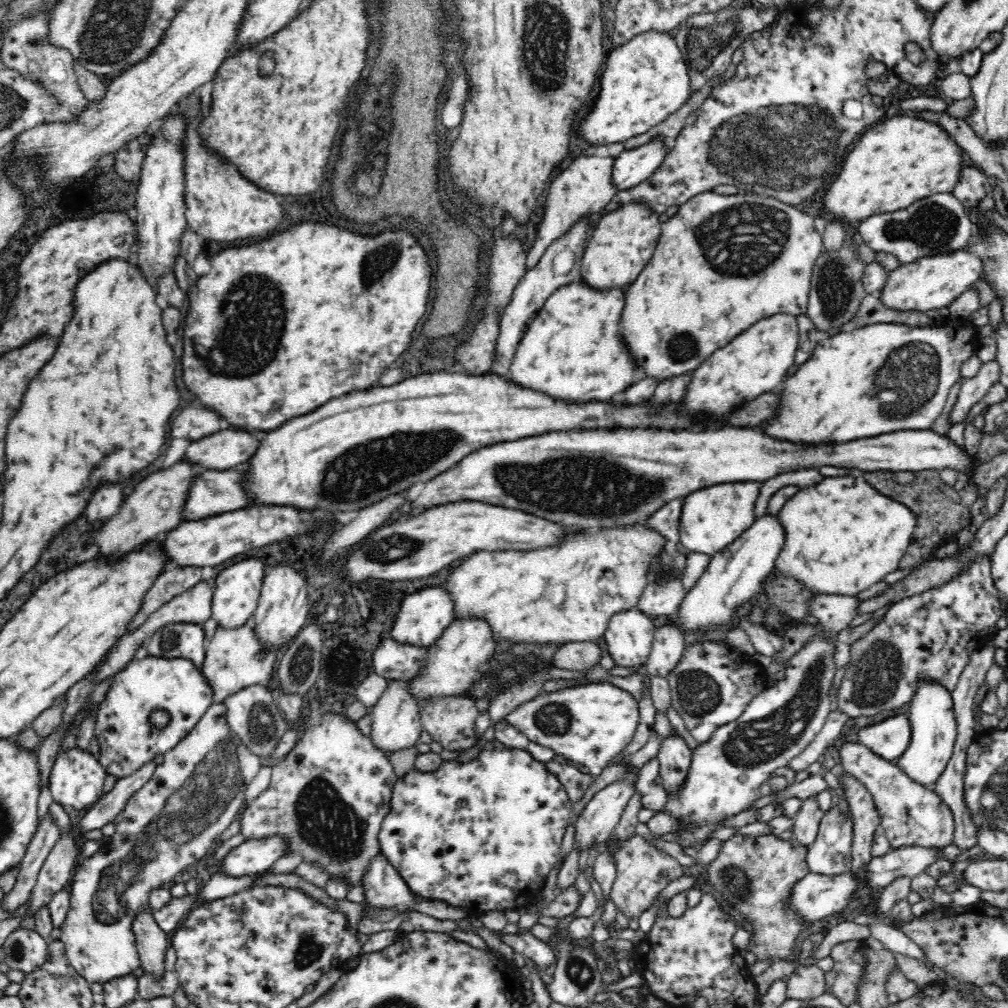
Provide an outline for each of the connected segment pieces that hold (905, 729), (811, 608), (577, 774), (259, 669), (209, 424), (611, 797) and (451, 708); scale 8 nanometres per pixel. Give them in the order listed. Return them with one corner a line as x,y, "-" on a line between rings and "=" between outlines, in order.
907,714
892,716
866,726
858,732
858,737
858,741
874,754
896,762
910,744
912,723
908,721
=
819,594
810,598
806,611
819,620
827,636
834,636
852,622
858,603
855,596
=
554,761
546,762
544,765
546,765
546,769
550,770
550,773
556,775
557,780
564,786
565,792
572,804
584,797
598,777
593,776
593,774
584,774
580,772
579,768
=
252,620
237,629
217,628
215,635
206,643
205,660
200,668
207,684
212,689
212,704
222,704
226,698
251,685
261,685
269,681
277,667
275,652
265,650
254,639
=
184,408
176,420
172,422
172,436
174,438
192,438
200,440
208,434
214,434
222,430
220,426
220,416
214,410
208,408
=
628,764
626,780
610,784
586,804
574,824
574,845
578,856
608,840
628,801
636,793
637,776
638,770
632,772
632,765
=
436,698
419,702
420,717
423,731
429,734
432,740
439,742
444,750
455,752
465,752
471,749
477,742
480,742
480,736
475,732
475,721
479,714
474,699
466,698

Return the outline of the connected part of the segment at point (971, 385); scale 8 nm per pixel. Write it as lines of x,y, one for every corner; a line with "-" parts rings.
994,360
982,364
974,377
964,379
960,392
956,395
956,402
950,408
950,416
948,416
950,428
955,424
966,422
974,404
978,404
988,394
989,388
999,378
999,364

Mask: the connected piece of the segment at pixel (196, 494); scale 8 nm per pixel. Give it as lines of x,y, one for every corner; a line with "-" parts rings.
206,470
192,484
192,490
186,500
183,516
188,521
202,520
222,512
232,512
248,508
251,500
242,488
242,472
226,470
214,472

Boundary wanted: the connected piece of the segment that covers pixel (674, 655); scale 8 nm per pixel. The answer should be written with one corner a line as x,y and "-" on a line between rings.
660,620
655,627
652,649
644,671
650,677
668,678
684,652
684,633
678,627

